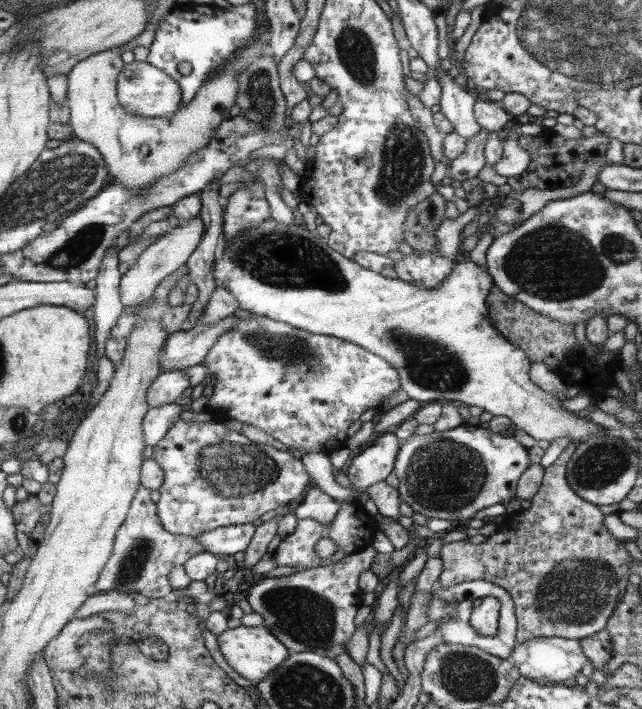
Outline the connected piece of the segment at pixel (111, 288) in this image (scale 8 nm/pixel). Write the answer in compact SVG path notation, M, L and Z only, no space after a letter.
M112 243L106 251L106 255L102 257L102 264L96 279L96 300L94 300L94 322L96 324L96 342L98 350L96 350L96 358L104 356L104 347L106 347L106 339L110 329L114 327L124 306L122 304L119 284L121 280L120 272L118 271L118 250L116 243Z

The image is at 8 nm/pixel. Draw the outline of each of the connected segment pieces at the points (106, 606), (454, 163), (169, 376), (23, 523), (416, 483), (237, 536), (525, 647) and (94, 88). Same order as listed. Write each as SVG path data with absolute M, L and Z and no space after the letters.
M117 590L98 591L85 601L74 617L88 618L102 612L122 611L127 613L136 607L132 595Z
M481 128L476 136L467 139L465 151L450 161L448 173L452 181L458 181L464 184L465 181L478 177L478 172L486 166L484 154L484 143L488 137L488 130Z
M168 370L154 378L153 385L146 394L147 406L150 409L159 408L173 404L178 398L181 398L182 393L190 388L185 372L186 370Z
M32 494L28 495L26 500L16 502L10 510L15 521L15 534L19 550L26 552L34 528L40 522L42 516L49 513L51 506L41 504L38 494Z
M473 422L453 430L413 435L402 441L393 471L399 478L400 498L414 509L414 513L461 525L470 522L482 508L509 503L517 490L518 478L524 476L529 467L528 449L514 437L474 428Z
M251 523L236 526L222 526L216 530L208 530L198 534L195 538L204 546L204 551L220 554L244 552L254 537L255 528Z
M540 637L517 643L517 648L508 659L518 669L522 677L533 679L538 683L563 683L574 678L589 662L582 650L580 639L570 640L560 637Z
M264 26L262 34L247 47L226 70L214 74L202 84L200 91L184 108L179 108L170 118L146 118L126 110L117 96L118 75L125 63L116 49L94 54L78 62L66 76L68 90L66 104L70 109L70 122L75 138L92 143L106 161L109 178L114 184L122 184L127 190L147 190L161 176L176 171L192 153L206 147L210 137L222 124L224 114L238 100L238 73L254 61L270 39L269 26Z

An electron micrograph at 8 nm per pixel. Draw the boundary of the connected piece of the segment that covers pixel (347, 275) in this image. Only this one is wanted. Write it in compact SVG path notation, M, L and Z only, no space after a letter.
M270 216L268 219L264 219L258 226L250 225L250 227L246 227L242 233L234 235L234 237L228 239L228 241L226 241L226 239L218 241L212 274L214 274L216 282L220 282L220 286L223 286L226 290L230 290L230 292L236 296L236 300L238 300L240 304L239 308L242 310L248 310L248 312L253 312L258 316L277 319L278 322L285 322L290 326L298 327L300 330L306 330L306 332L312 334L326 334L335 336L336 338L346 339L348 342L358 343L358 346L363 346L366 350L373 351L374 354L381 355L381 357L386 359L386 362L389 362L396 368L398 374L401 375L402 390L408 393L410 399L429 403L451 403L457 401L468 407L476 406L494 416L508 417L517 429L528 433L536 441L546 440L552 443L558 438L568 436L572 443L578 442L579 444L582 441L590 439L592 436L606 436L608 430L595 424L586 417L578 418L574 413L563 410L561 408L561 402L557 400L556 397L541 390L541 388L533 382L532 376L529 374L532 363L528 355L521 348L514 346L501 331L497 330L493 322L490 321L489 303L486 296L488 296L490 290L494 288L494 280L490 272L488 272L488 269L474 263L472 259L470 259L470 256L466 254L460 261L454 262L452 271L450 271L438 285L426 289L426 287L422 288L420 285L409 283L399 278L388 278L378 271L365 268L360 265L360 263L344 257L344 255L340 254L337 250L334 250L333 247L328 246L326 241L324 237L320 235L316 236L316 232L302 228L302 224L293 222L286 226L282 223L278 223L276 219L272 219Z

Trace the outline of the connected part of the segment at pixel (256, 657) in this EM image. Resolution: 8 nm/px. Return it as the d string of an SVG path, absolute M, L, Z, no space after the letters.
M244 625L236 628L228 627L222 634L218 635L217 642L226 663L253 684L265 680L270 673L282 665L282 662L288 660L288 647L277 638L273 631L263 625L260 627Z

